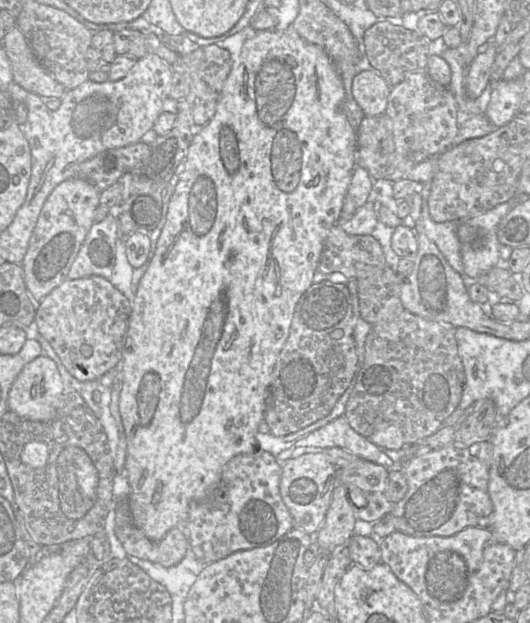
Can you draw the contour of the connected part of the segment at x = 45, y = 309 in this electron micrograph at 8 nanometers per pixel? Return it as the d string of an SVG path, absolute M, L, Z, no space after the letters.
M92 275L72 280L66 278L37 302L34 322L37 331L50 343L66 370L78 381L90 381L98 380L113 368L119 368L131 311L132 302L122 292L105 278Z

